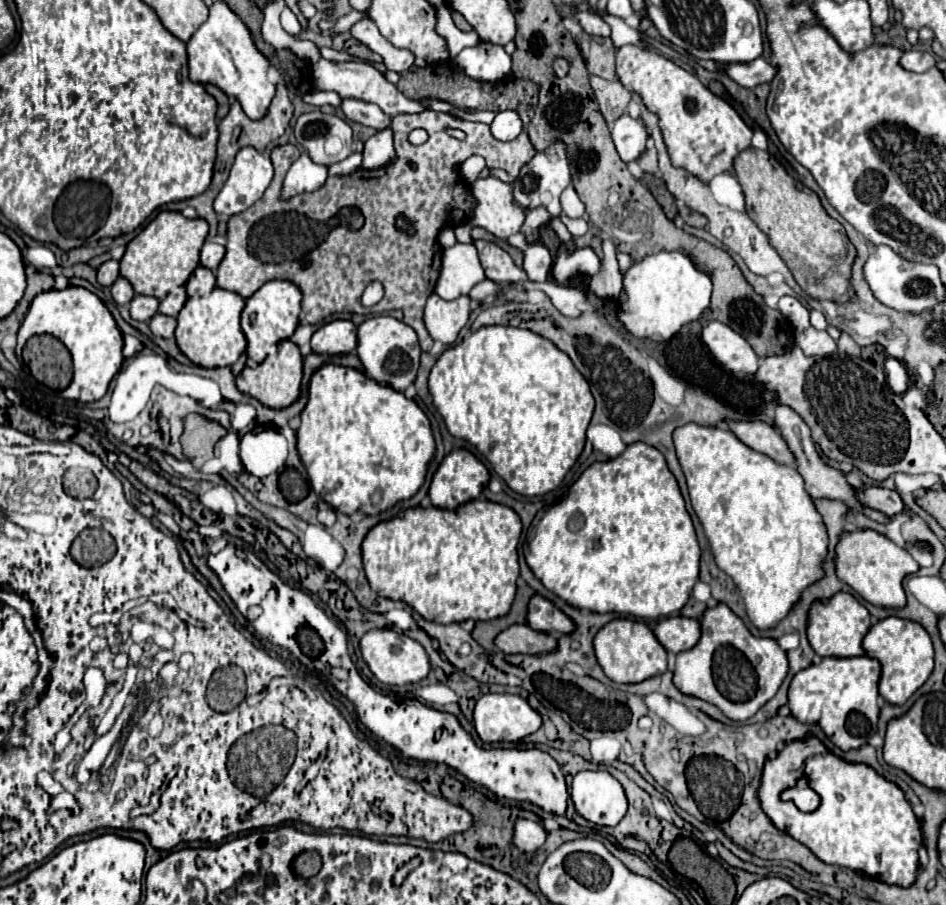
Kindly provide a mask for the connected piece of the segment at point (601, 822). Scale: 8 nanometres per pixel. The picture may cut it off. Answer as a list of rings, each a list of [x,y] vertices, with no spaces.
[[[604,770],[578,772],[572,780],[570,796],[576,812],[598,826],[616,826],[628,810],[620,782]]]

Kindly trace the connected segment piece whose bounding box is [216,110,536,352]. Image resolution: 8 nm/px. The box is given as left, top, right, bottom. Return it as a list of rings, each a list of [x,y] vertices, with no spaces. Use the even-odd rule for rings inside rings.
[[[434,110],[392,116],[392,132],[396,151],[392,164],[368,172],[356,170],[348,176],[330,176],[314,194],[304,192],[288,200],[280,196],[282,182],[300,152],[294,144],[274,146],[270,150],[274,164],[270,188],[262,200],[228,220],[226,254],[216,270],[216,284],[246,300],[268,280],[294,282],[302,292],[302,314],[308,324],[316,324],[334,312],[378,314],[400,308],[404,322],[416,330],[422,352],[428,352],[432,338],[424,328],[422,310],[442,270],[438,234],[442,226],[456,228],[462,222],[468,224],[476,208],[476,198],[470,186],[462,182],[458,166],[478,154],[486,158],[488,168],[504,168],[508,174],[518,176],[520,168],[536,154],[536,148],[526,132],[512,142],[502,142],[490,134],[488,124],[460,120]],[[448,126],[464,130],[466,138],[456,140],[448,136]],[[414,128],[424,128],[430,140],[422,146],[412,146],[408,132]],[[396,218],[412,222],[414,234],[398,228]],[[342,256],[348,258],[350,266],[336,266]],[[374,280],[382,282],[386,294],[372,308],[364,308],[360,302],[362,292]]]

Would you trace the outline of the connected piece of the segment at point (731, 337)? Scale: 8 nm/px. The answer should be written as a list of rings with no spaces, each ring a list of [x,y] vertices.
[[[710,320],[702,330],[702,340],[714,354],[714,358],[736,376],[756,374],[758,356],[754,354],[750,344],[730,326],[718,320]]]

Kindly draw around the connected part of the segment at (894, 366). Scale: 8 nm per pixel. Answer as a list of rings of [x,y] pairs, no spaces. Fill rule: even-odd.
[[[886,358],[886,382],[898,394],[902,394],[908,388],[910,382],[908,370],[894,358]]]

